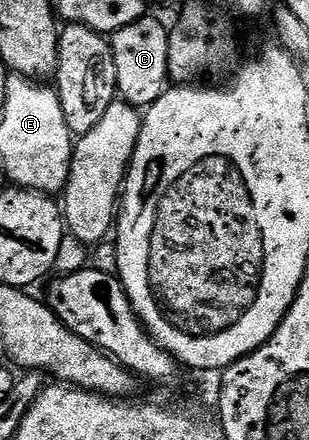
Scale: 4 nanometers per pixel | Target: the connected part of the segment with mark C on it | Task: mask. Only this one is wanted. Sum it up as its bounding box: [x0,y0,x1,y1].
[108,16,170,108]

